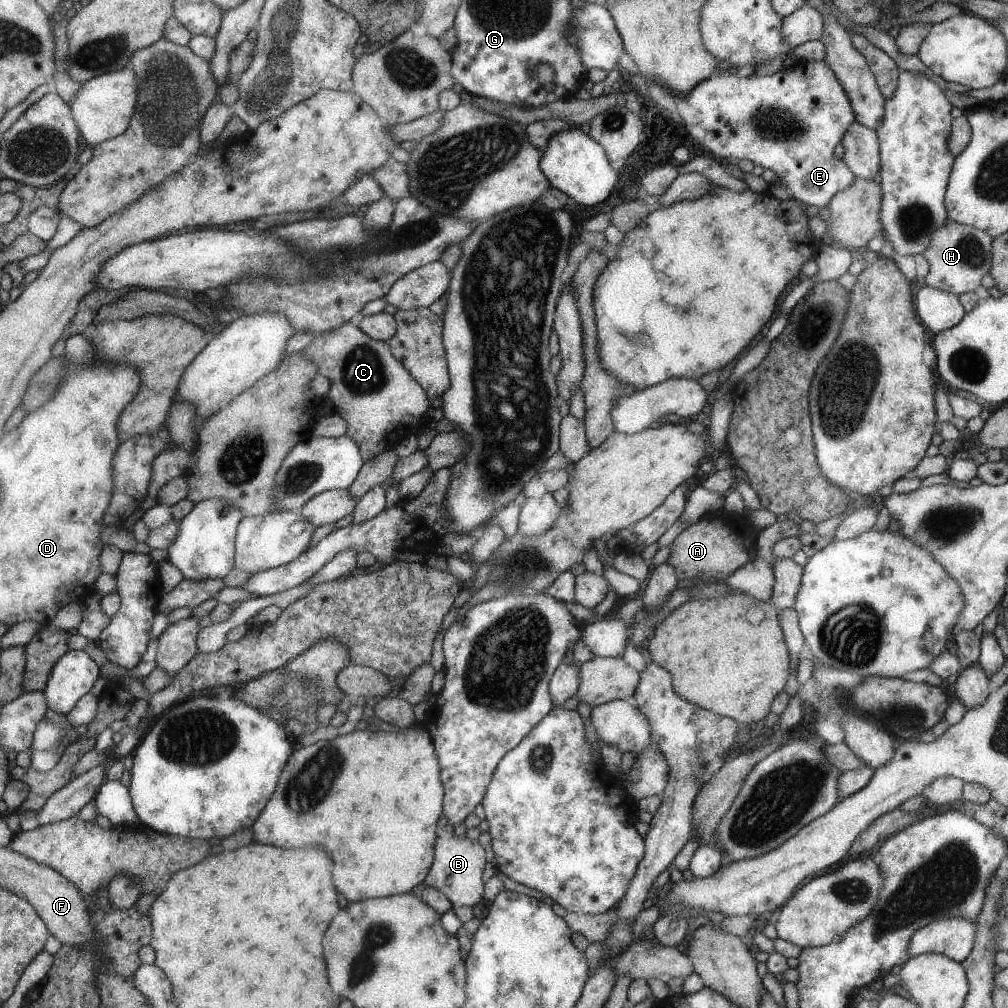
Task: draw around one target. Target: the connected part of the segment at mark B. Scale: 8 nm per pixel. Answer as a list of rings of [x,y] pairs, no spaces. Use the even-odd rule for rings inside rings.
[[[442,834],[435,843],[435,860],[422,882],[445,894],[453,907],[473,907],[482,901],[484,883],[481,876],[484,865],[485,852],[479,840],[469,840],[466,835]]]

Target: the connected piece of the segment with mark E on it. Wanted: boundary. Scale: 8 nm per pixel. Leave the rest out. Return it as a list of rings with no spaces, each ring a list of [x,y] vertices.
[[[823,59],[819,62],[800,61],[787,70],[773,72],[771,76],[751,74],[747,78],[739,78],[733,71],[714,73],[695,84],[685,96],[677,96],[668,92],[667,88],[661,90],[665,96],[669,95],[673,99],[683,126],[687,128],[695,144],[699,144],[717,160],[731,156],[735,160],[743,159],[755,166],[769,168],[771,172],[775,172],[778,185],[789,190],[794,200],[800,204],[820,209],[829,207],[835,192],[845,190],[856,178],[842,158],[833,156],[833,148],[841,142],[843,134],[855,121],[855,115],[842,84],[833,76],[829,64]]]

